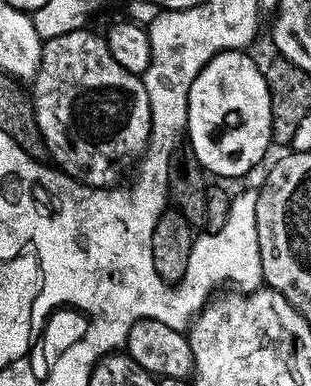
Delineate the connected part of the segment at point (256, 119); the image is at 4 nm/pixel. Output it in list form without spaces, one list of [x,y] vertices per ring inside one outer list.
[[[245,49],[225,50],[208,64],[192,80],[192,88],[188,96],[188,116],[184,127],[184,134],[190,137],[189,153],[196,156],[196,160],[202,165],[207,175],[215,174],[218,178],[242,178],[253,166],[262,162],[266,149],[272,146],[270,125],[272,124],[272,112],[270,111],[270,97],[268,96],[268,84],[263,67],[257,66],[246,55]]]

